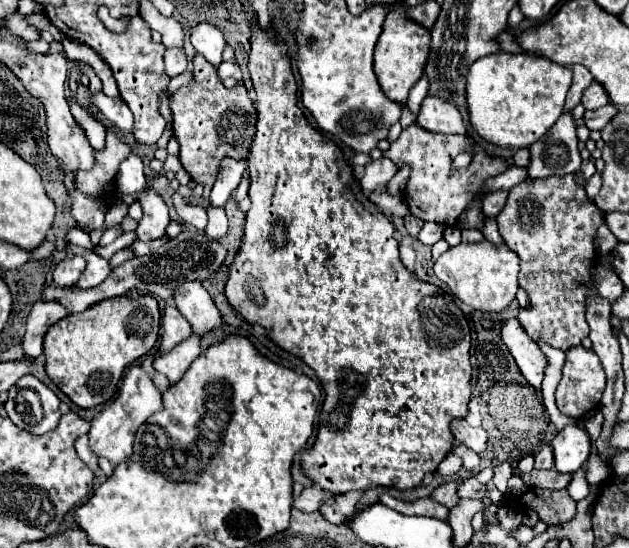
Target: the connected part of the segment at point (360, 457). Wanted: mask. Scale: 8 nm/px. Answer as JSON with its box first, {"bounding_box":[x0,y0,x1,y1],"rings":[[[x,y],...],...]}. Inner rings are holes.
{"bounding_box":[225,23,471,495],"rings":[[[253,23],[251,27],[251,53],[249,53],[248,70],[253,83],[253,89],[257,93],[257,133],[255,133],[255,145],[251,145],[251,157],[249,157],[249,173],[251,173],[251,187],[249,187],[249,199],[251,209],[247,211],[247,223],[245,223],[245,235],[243,243],[231,263],[229,281],[225,285],[227,301],[233,305],[235,311],[239,311],[249,323],[259,323],[267,329],[267,335],[273,343],[283,347],[285,351],[301,357],[321,379],[321,385],[325,389],[325,401],[323,409],[319,413],[319,433],[309,449],[307,455],[301,457],[301,469],[303,473],[321,489],[333,495],[341,495],[347,491],[359,491],[369,487],[395,487],[395,489],[413,489],[417,487],[425,473],[435,471],[437,465],[445,459],[445,455],[453,447],[453,433],[449,429],[451,419],[465,417],[467,415],[467,403],[471,397],[471,365],[469,365],[469,347],[471,347],[471,335],[469,325],[463,315],[463,311],[455,305],[453,297],[443,293],[437,285],[419,281],[413,277],[413,273],[401,263],[399,259],[399,241],[395,239],[395,227],[393,223],[377,209],[377,205],[359,189],[359,181],[353,177],[349,163],[345,161],[339,145],[333,139],[323,139],[323,135],[309,125],[303,111],[297,105],[297,83],[295,75],[291,71],[291,55],[285,41],[279,37],[271,37],[271,33],[261,27],[259,23]]]}

